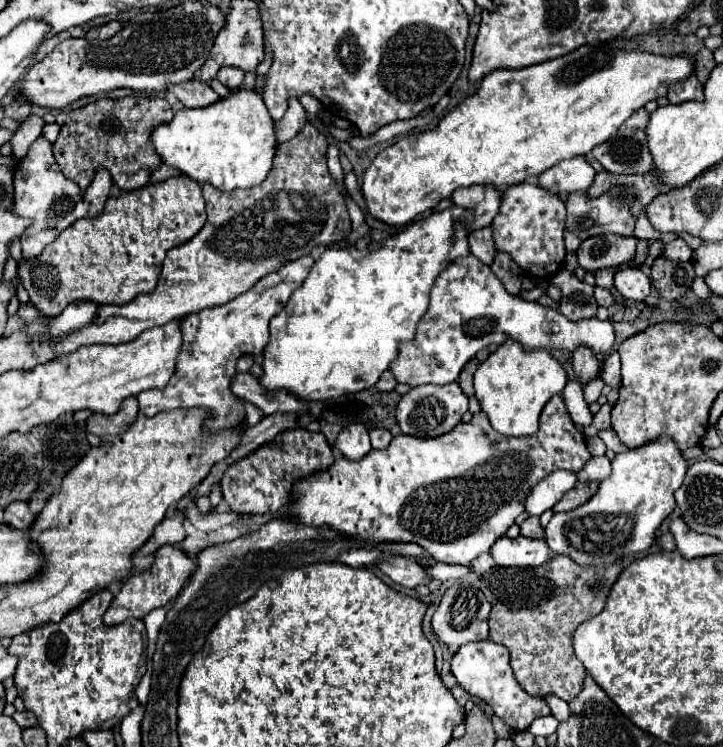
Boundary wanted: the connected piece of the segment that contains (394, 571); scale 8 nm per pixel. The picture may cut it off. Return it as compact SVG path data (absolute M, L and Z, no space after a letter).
M393 557L377 563L379 569L389 575L395 583L415 589L417 585L427 585L431 581L431 575L427 573L425 567L421 567L413 559L403 559L403 557Z

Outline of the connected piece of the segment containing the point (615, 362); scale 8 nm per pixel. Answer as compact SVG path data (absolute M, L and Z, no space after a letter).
M613 351L613 353L605 359L605 363L603 363L603 367L601 367L601 379L603 379L607 385L611 385L611 387L619 387L619 385L621 385L621 373L619 373L619 369L621 369L619 353Z

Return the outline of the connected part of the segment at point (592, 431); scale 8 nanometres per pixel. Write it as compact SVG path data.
M609 403L601 405L599 413L593 417L593 423L585 429L585 435L587 435L587 437L593 437L593 435L597 435L597 431L601 431L601 429L609 429L609 427L611 427L611 423L609 423L609 415L611 415L611 405L609 405Z

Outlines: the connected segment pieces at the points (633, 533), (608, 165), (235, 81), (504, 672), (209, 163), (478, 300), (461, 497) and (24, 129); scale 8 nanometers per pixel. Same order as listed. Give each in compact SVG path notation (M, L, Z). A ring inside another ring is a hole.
M659 437L645 447L615 455L611 467L611 475L585 505L551 517L545 527L545 541L553 553L569 555L581 565L605 567L615 563L617 555L629 557L655 543L655 531L675 509L673 493L681 487L689 467L681 449L671 437Z
M635 111L619 127L615 137L593 149L593 157L611 173L649 173L653 169L653 157L645 137L647 123L649 111Z
M225 67L225 69L221 69L221 71L217 73L217 79L219 79L223 85L231 87L231 89L239 87L241 81L243 81L243 77L245 77L245 71L235 69L235 67Z
M491 639L477 641L477 643L467 643L463 645L451 659L451 673L455 675L457 683L473 697L479 697L487 701L495 715L505 721L505 725L511 731L525 731L529 725L543 715L549 715L549 707L543 699L537 699L529 695L515 679L511 667L509 667L509 651L503 645L497 645Z
M235 91L227 99L203 109L179 109L169 123L153 129L151 145L161 161L197 183L211 183L219 191L249 189L267 177L277 149L273 119L255 91Z
M473 255L457 257L435 279L429 307L417 323L415 337L407 343L399 343L399 353L391 361L389 371L397 383L417 387L421 383L445 385L453 383L463 365L475 357L475 353L489 345L503 345L505 341L519 341L527 349L561 349L571 353L579 345L591 347L595 353L605 353L615 345L615 331L611 321L597 317L573 323L565 319L557 309L545 309L535 301L513 297L501 287L501 281L493 275L489 265Z
M553 395L539 421L539 431L531 437L503 437L493 431L483 411L475 413L469 423L459 423L453 431L435 439L417 439L397 435L387 449L371 449L361 461L339 459L325 471L315 471L293 485L293 499L285 517L307 527L327 527L341 535L369 543L417 543L435 561L469 565L475 557L489 551L491 545L513 525L515 517L525 511L525 497L549 473L563 469L577 473L591 459L585 437L575 429L563 395Z
M29 115L29 117L25 117L25 119L19 123L15 135L13 135L11 141L9 141L11 147L13 147L11 155L13 155L15 159L23 159L23 157L27 155L29 145L41 135L43 125L45 125L43 117L37 117L37 115Z

